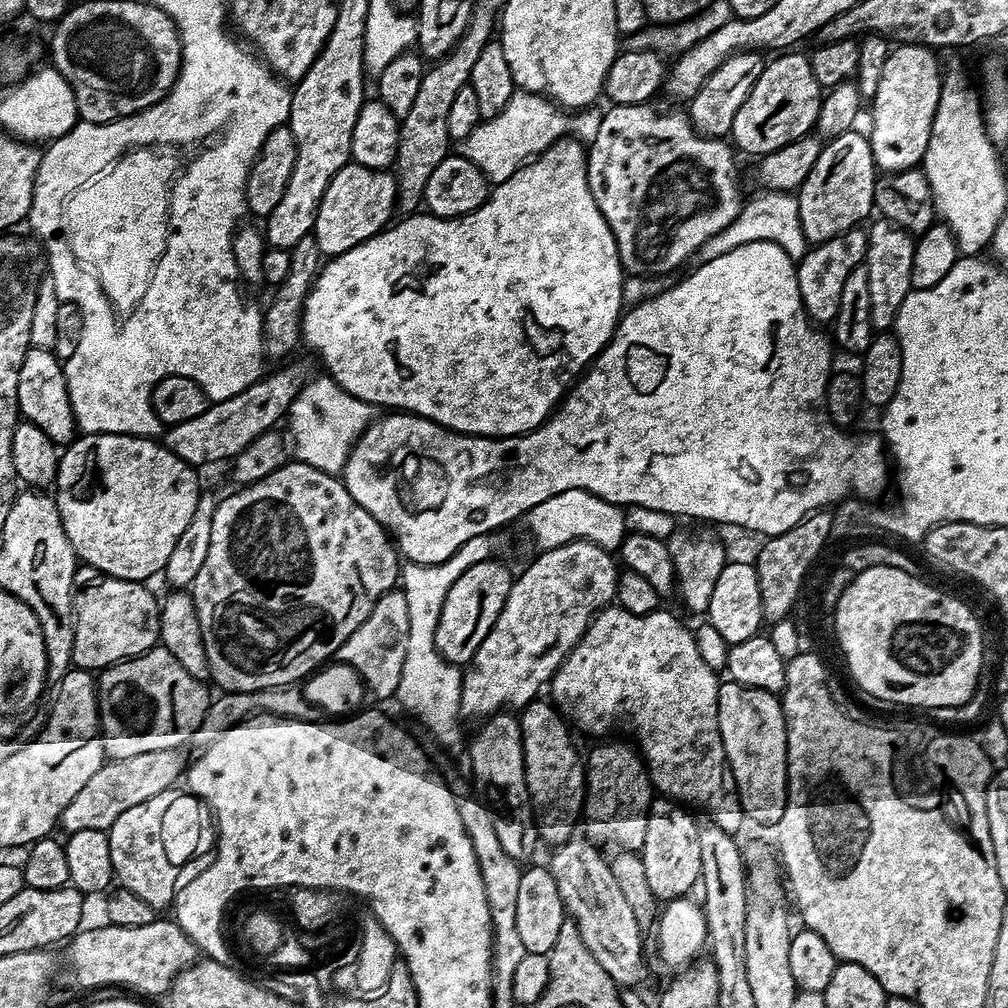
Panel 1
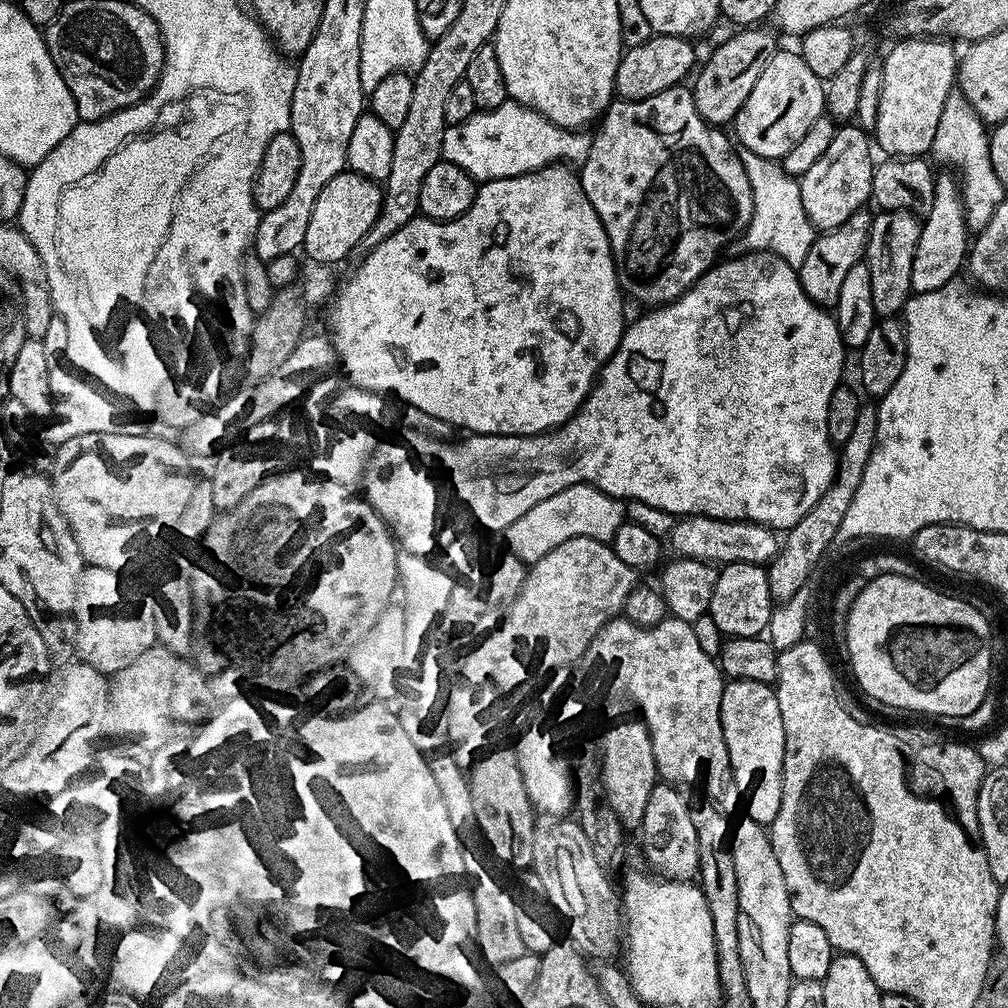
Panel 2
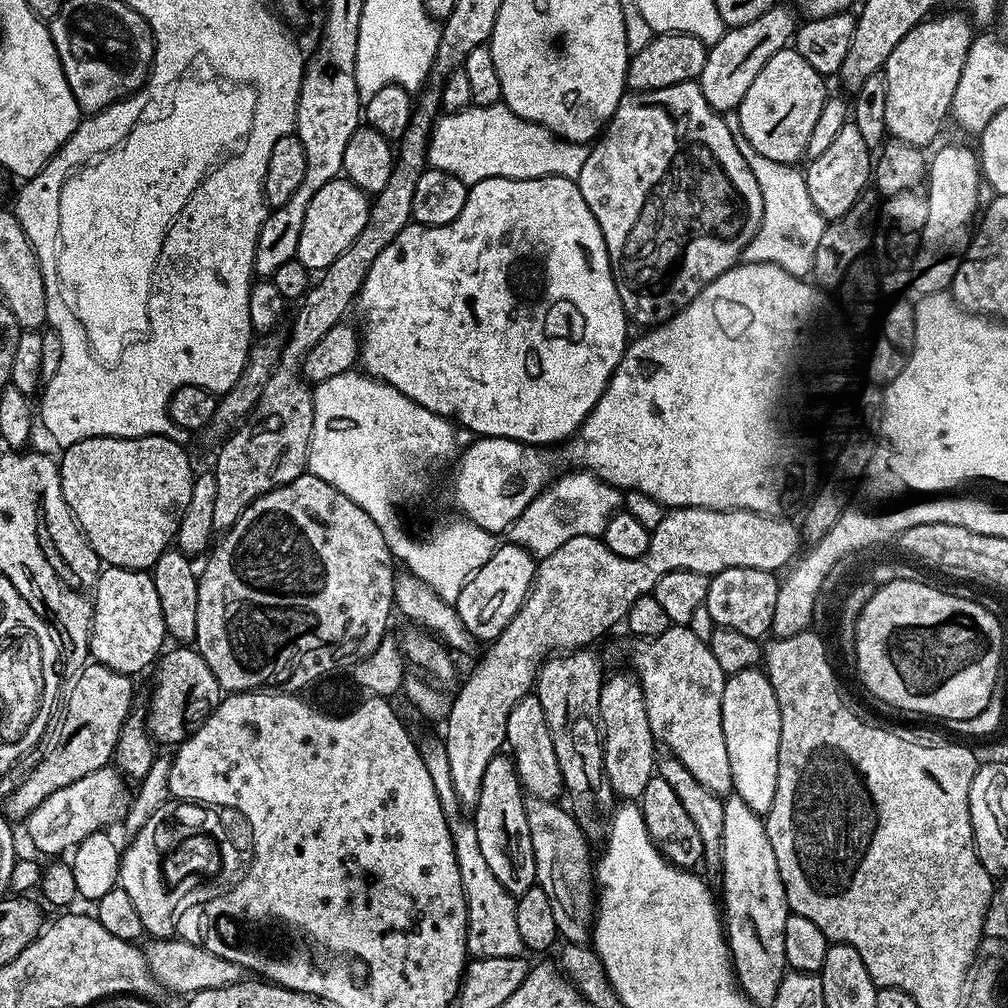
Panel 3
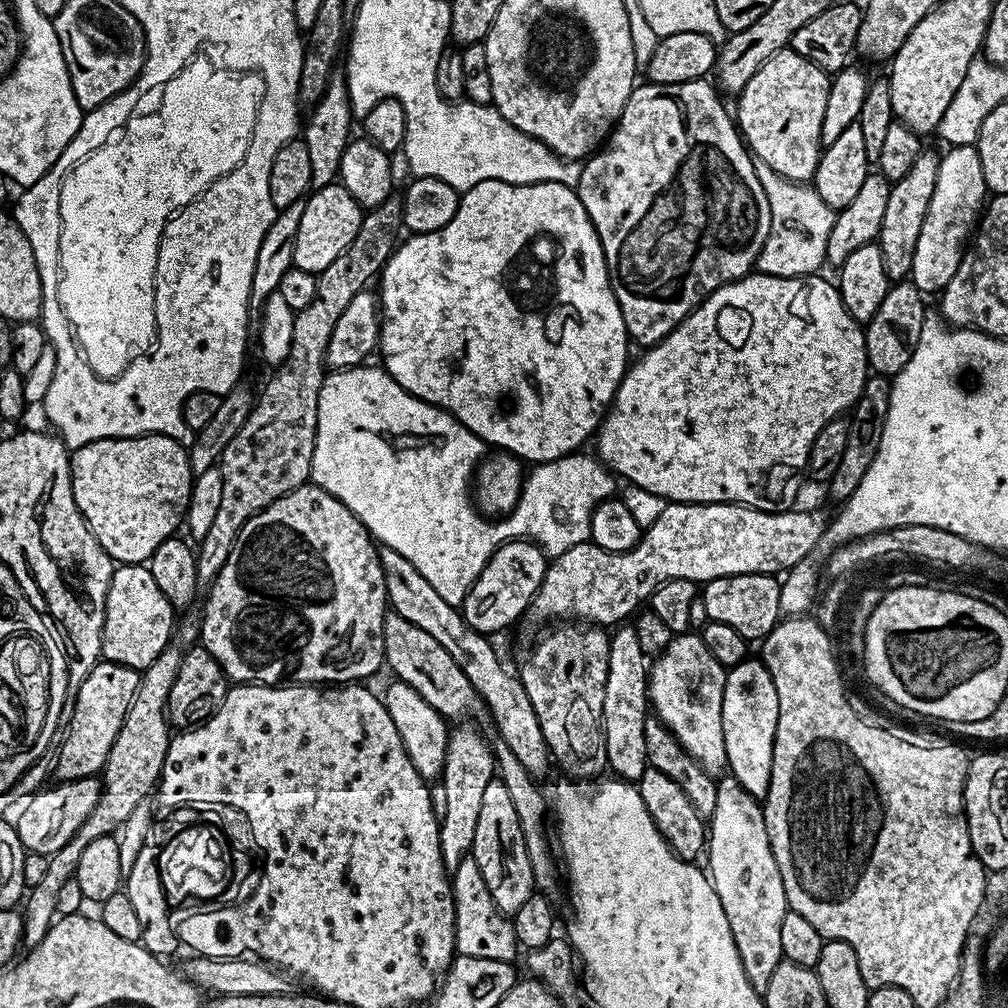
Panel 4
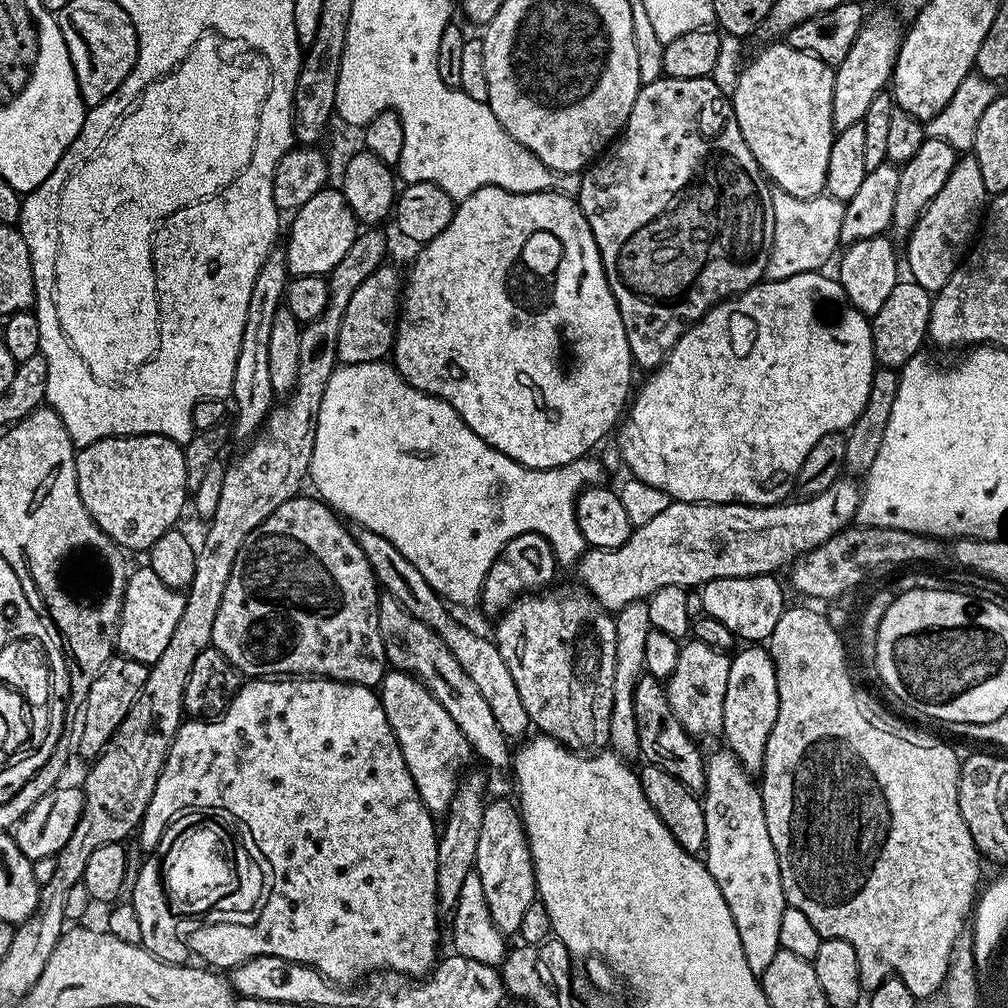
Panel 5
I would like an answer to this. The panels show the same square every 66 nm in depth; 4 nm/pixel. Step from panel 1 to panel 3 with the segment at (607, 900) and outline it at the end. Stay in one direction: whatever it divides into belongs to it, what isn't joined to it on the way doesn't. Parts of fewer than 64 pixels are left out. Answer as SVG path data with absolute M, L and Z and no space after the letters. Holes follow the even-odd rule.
M528 796L524 805L526 806L526 823L530 825L530 842L534 846L536 884L542 890L546 890L546 898L550 898L556 931L565 941L574 944L585 943L589 939L590 929L594 923L594 856L588 853L590 841L572 817L571 811L565 805L563 808L560 802Z

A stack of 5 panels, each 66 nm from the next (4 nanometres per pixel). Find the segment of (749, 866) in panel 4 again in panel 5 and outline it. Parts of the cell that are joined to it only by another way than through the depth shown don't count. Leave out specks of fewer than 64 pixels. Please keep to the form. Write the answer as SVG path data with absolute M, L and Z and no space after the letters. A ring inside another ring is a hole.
M719 746L707 753L706 786L702 796L704 817L706 818L706 842L704 852L706 863L714 882L718 882L718 890L722 890L722 898L726 898L726 906L730 906L730 914L734 918L734 926L738 926L738 938L742 938L742 954L746 954L746 966L757 974L766 970L770 962L774 962L774 954L780 952L778 930L782 926L782 914L786 907L782 878L778 870L778 858L774 854L774 842L770 842L770 830L766 830L766 814L762 806L762 798L753 773L742 766L740 759L727 746Z

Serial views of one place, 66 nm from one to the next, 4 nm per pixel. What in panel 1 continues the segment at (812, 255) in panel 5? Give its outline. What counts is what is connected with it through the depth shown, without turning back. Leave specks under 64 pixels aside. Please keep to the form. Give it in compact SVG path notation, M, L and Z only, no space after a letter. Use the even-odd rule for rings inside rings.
M760 190L757 196L743 201L738 218L726 226L718 234L706 238L702 246L696 251L696 264L705 264L721 254L730 254L730 250L738 250L738 246L746 246L746 242L774 242L790 254L790 258L799 262L808 251L808 239L802 234L802 218L798 214L798 202L792 192L774 192Z

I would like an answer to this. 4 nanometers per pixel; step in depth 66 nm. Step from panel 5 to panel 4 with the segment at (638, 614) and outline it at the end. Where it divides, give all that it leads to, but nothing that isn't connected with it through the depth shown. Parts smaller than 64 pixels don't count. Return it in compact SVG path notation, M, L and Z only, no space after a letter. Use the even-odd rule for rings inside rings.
M617 627L610 636L610 666L606 674L606 699L602 702L602 722L608 768L616 771L613 773L619 779L629 782L638 782L650 766L646 758L646 718L650 714L649 671L650 660L638 643L635 627Z

